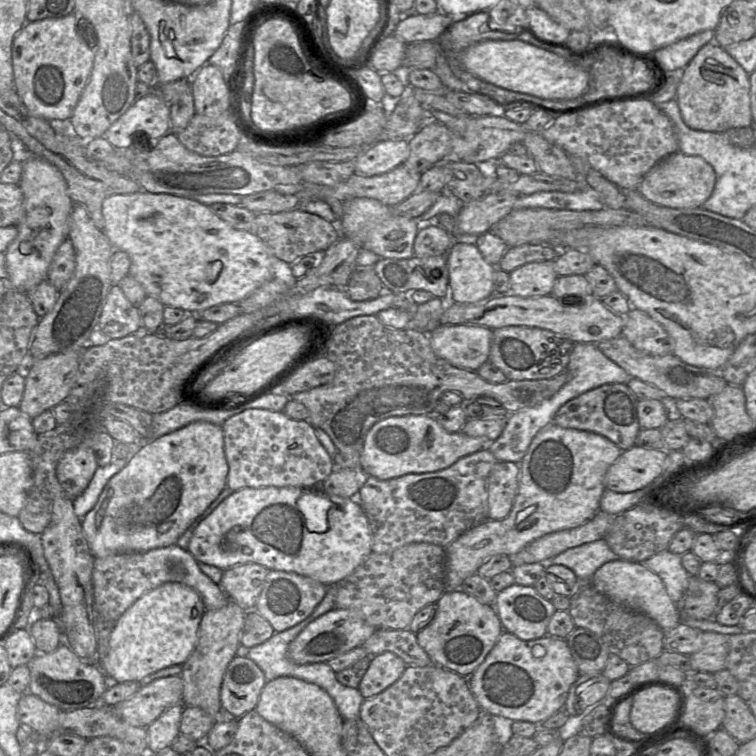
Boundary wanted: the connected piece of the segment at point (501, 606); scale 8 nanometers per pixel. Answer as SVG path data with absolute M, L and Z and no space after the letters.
M513 585L497 593L493 607L505 631L529 641L548 634L547 628L556 609L550 600L542 597L533 586Z

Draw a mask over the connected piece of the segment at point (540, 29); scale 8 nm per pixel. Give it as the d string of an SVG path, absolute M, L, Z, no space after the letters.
M535 6L525 9L531 31L539 39L555 46L563 46L571 31L554 21L545 11Z

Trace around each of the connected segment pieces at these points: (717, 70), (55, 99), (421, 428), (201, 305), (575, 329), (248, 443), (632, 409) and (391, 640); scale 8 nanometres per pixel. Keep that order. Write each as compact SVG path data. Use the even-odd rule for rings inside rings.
M715 42L704 45L679 72L676 100L685 124L694 130L724 132L753 125L749 75Z
M73 12L63 17L29 21L23 25L13 39L11 59L14 89L29 112L47 121L70 118L89 80L95 56L96 40L93 37L93 41L87 41L86 35L81 29L83 24L79 25L81 22L83 24L85 22L89 23L84 18L78 18L76 23L76 17Z
M434 415L392 416L375 423L367 432L360 468L367 476L387 480L410 473L427 473L450 467L460 458L488 448L494 440L447 432Z
M140 190L131 194L110 195L103 200L101 209L104 218L104 227L102 231L107 236L114 250L121 250L128 254L131 262L129 275L143 286L147 296L156 298L164 306L180 308L186 313L193 313L203 311L219 304L239 303L265 282L273 279L272 254L267 245L252 232L233 228L214 214L209 206L192 198L170 194L154 194Z
M493 294L490 298L475 304L448 302L440 317L441 325L481 325L491 330L506 326L538 327L552 331L574 343L593 343L621 336L624 315L611 311L598 298L582 301L579 306L562 303L552 294L538 297L521 297L513 294Z
M247 409L222 425L228 463L227 488L313 487L334 470L334 462L306 420L293 420L282 412Z
M604 384L566 402L556 412L552 423L562 428L602 435L625 451L636 445L641 430L637 415L638 401L639 399L627 384Z
M377 629L361 646L368 656L391 652L409 666L426 667L432 660L419 645L417 635L410 630Z

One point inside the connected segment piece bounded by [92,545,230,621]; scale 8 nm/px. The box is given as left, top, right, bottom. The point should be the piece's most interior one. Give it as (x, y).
(118, 580)

